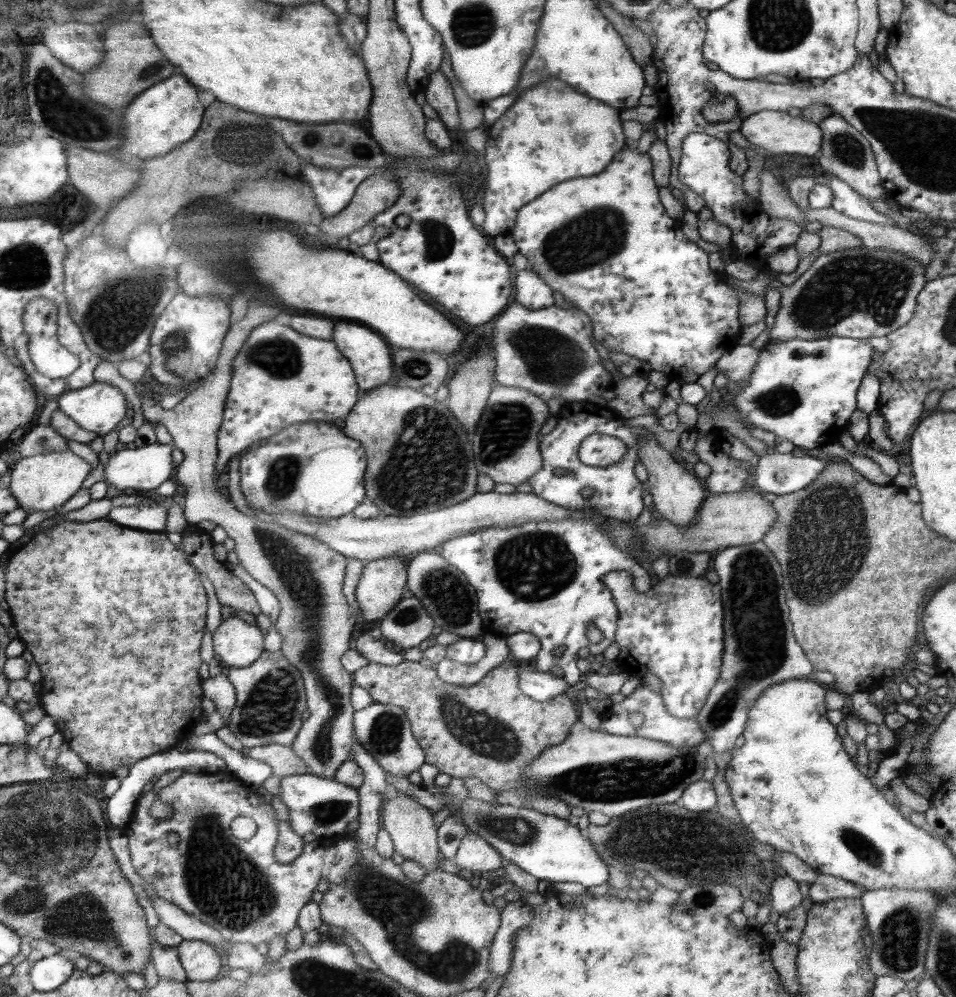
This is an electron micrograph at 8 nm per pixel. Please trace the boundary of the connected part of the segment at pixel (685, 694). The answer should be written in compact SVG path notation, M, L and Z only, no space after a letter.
M611 572L605 576L605 586L609 586L609 590L613 590L613 598L617 598L616 610L619 612L619 620L616 624L615 630L615 641L617 646L619 646L619 654L617 658L617 663L619 668L623 670L625 674L635 674L637 677L641 678L647 673L654 674L663 683L663 688L661 690L663 698L663 706L667 708L670 715L676 715L677 718L689 718L695 716L700 712L701 708L704 706L704 702L707 700L708 694L712 690L712 686L717 682L719 674L721 673L721 666L723 665L723 650L724 650L724 629L721 628L721 622L724 622L723 608L724 605L720 598L720 586L718 583L711 584L703 578L695 577L675 577L667 575L664 579L659 581L655 579L653 586L643 594L639 594L631 586L631 582L627 580L627 574L625 572Z

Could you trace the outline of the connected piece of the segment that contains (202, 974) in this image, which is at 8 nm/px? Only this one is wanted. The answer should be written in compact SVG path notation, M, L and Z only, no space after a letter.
M184 940L177 950L189 981L214 981L225 965L225 957L220 950L203 941Z

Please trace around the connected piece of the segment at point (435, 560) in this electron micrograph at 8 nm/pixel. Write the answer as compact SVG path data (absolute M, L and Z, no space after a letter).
M424 551L417 553L411 558L407 566L406 594L419 599L424 609L433 618L436 626L443 632L451 632L459 637L480 638L483 635L481 630L482 618L477 616L478 598L475 598L476 591L460 570L444 559L440 554Z

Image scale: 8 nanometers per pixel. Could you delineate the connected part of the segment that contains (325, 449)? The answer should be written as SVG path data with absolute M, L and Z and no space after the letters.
M322 421L296 423L267 439L265 446L249 451L239 458L239 488L250 508L267 514L289 510L314 518L340 518L349 514L363 498L365 454L357 439L344 435L335 425Z

